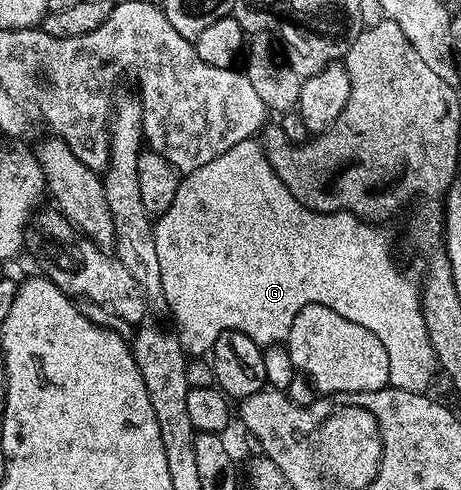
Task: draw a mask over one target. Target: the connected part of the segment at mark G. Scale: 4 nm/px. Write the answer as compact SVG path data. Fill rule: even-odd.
M256 138L239 141L239 145L231 145L231 149L227 149L227 153L215 157L199 169L188 172L178 182L177 192L169 208L161 215L156 216L153 224L155 254L159 257L159 277L161 278L161 288L165 294L163 303L164 306L167 305L173 310L173 319L177 322L175 331L181 340L181 348L185 350L186 356L201 355L204 351L206 354L224 331L243 333L247 337L251 337L251 341L258 343L262 349L270 345L280 344L287 339L288 329L295 320L295 315L308 303L318 302L319 305L330 306L331 309L339 313L340 317L363 325L364 328L371 330L376 337L379 337L379 340L383 341L390 365L390 387L422 393L428 392L430 390L429 382L432 381L433 374L438 374L439 368L437 358L432 353L427 353L425 326L421 312L421 288L407 272L400 271L397 268L397 259L393 256L393 243L389 240L388 233L381 227L384 226L373 221L360 219L358 215L352 215L346 211L308 211L289 192L287 185L283 185L283 181L279 181L275 169L271 169L271 165L267 161L265 150L262 149Z

